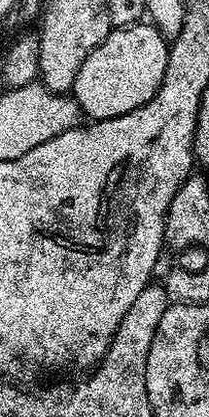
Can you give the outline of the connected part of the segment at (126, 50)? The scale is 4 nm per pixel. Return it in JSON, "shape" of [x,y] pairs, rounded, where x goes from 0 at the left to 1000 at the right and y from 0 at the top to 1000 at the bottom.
{"shape":[[[713,50],[641,55],[622,65],[555,65],[517,89],[383,156],[344,235],[373,245],[416,288],[531,285],[632,261],[670,261],[766,213],[785,194],[785,165],[813,125],[794,86],[756,77]]]}

